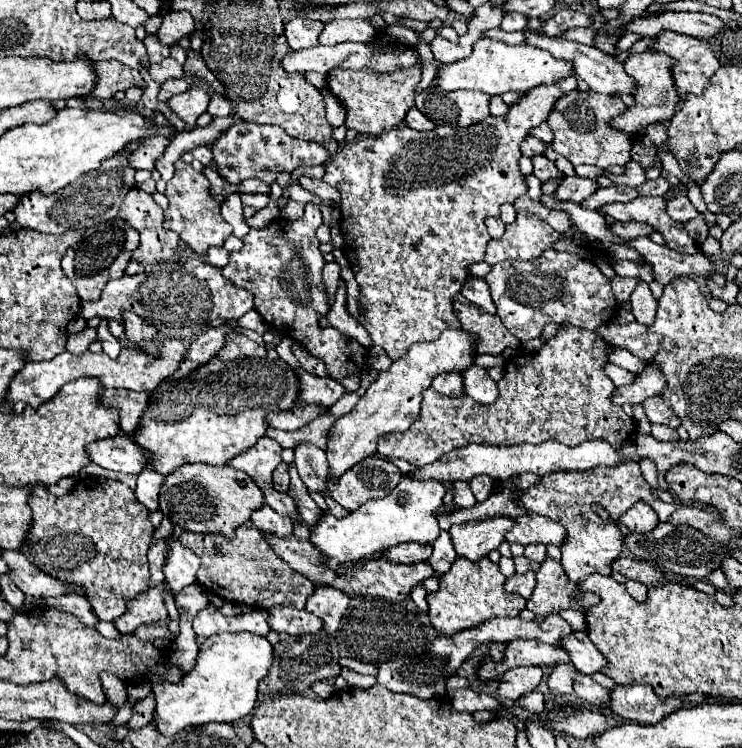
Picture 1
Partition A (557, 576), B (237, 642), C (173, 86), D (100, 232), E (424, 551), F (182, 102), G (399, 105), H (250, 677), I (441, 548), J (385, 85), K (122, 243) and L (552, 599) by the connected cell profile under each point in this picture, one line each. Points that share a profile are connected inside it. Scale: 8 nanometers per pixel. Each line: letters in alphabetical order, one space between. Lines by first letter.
A L
B H
C
D K
E
F
G J
I

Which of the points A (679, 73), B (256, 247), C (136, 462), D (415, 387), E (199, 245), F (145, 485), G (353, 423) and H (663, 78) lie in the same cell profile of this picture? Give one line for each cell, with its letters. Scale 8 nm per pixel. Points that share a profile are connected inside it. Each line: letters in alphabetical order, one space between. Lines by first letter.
A
B
C
D G
E
F
H

